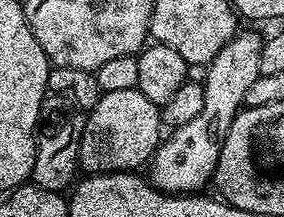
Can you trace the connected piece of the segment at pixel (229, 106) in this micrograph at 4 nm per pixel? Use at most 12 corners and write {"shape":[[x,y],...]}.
{"shape":[[238,30],[205,72],[203,110],[147,164],[166,195],[210,186],[222,136],[262,75],[262,36]]}

